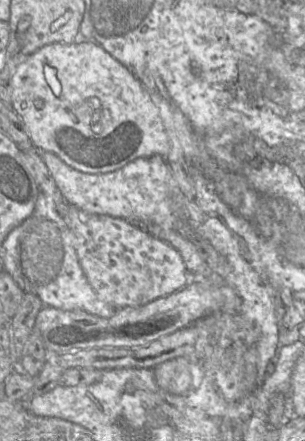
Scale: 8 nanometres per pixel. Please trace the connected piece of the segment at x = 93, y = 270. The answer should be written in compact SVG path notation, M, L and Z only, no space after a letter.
M36 148L22 149L22 151L41 192L51 198L57 212L70 230L81 268L89 284L101 300L117 309L142 306L160 297L173 294L191 282L193 275L187 270L181 254L172 246L126 220L106 215L89 214L70 204L57 187L49 169L41 158L41 152Z

